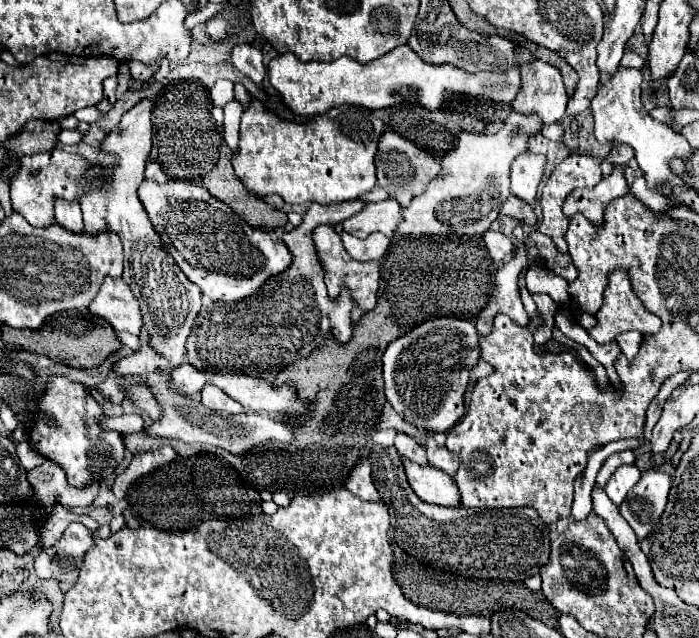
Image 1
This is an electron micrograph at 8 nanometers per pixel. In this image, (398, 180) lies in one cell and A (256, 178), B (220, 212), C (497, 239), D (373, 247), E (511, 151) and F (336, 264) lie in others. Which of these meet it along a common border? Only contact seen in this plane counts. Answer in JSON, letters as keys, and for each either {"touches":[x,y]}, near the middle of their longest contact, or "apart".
{"A":{"touches":[375,157]},"B":"apart","C":"apart","D":"apart","E":{"touches":[427,185]},"F":"apart"}

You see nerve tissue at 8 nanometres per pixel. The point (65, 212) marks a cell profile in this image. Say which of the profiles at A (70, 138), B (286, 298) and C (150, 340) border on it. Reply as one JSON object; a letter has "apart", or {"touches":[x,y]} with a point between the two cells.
{"A":"apart","B":"apart","C":{"touches":[82,215]}}

